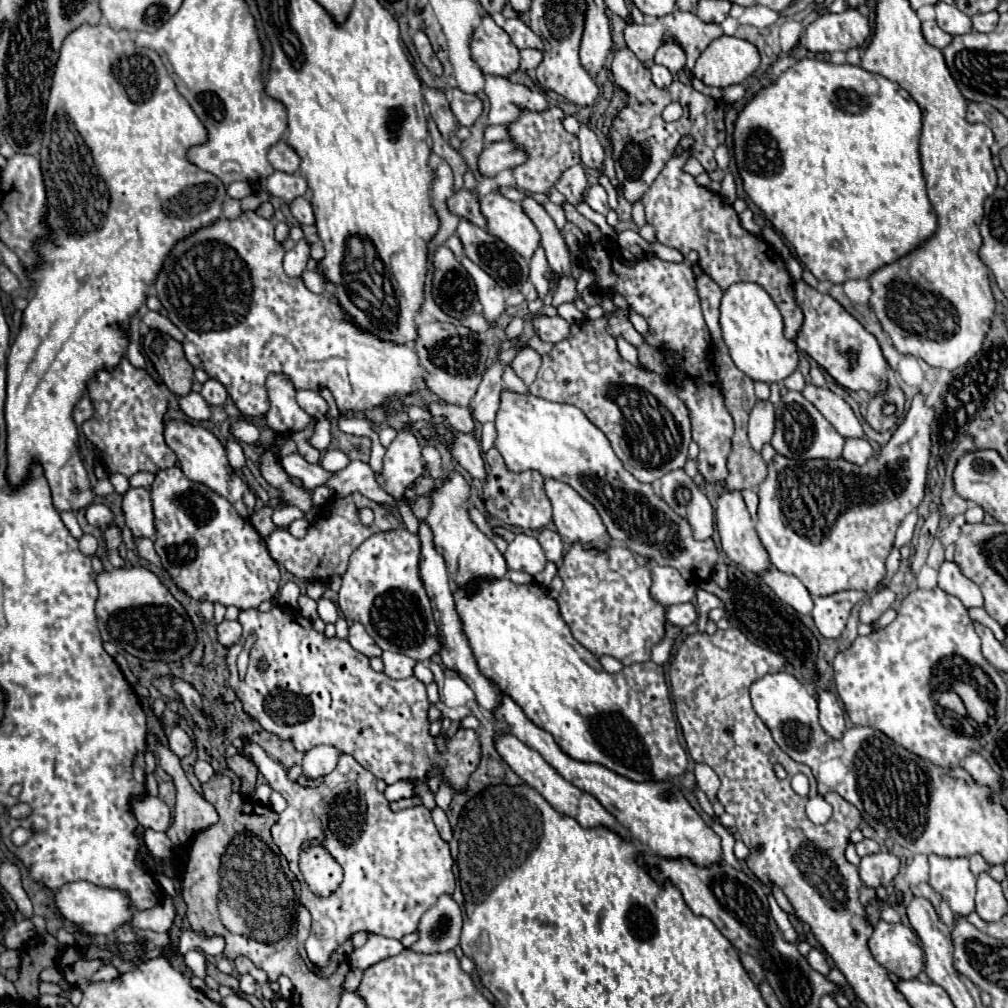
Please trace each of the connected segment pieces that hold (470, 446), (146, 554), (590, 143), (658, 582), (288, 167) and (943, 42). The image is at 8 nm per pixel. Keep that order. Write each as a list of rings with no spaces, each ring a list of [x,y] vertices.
[[[459,431],[453,433],[455,433],[455,443],[449,451],[459,461],[459,465],[471,473],[471,477],[485,481],[487,473],[485,473],[485,461],[483,461],[483,451],[479,441],[473,435],[463,435]]]
[[[139,537],[139,539],[135,539],[135,545],[137,545],[137,553],[139,553],[139,557],[143,557],[143,559],[147,559],[149,563],[155,563],[157,567],[161,567],[159,557],[155,555],[155,549],[153,549],[151,539],[147,539],[147,537]]]
[[[581,125],[579,143],[581,143],[581,163],[583,163],[585,167],[591,167],[591,169],[601,171],[601,169],[603,169],[605,151],[603,151],[603,145],[599,143],[597,135],[595,135],[589,127]]]
[[[647,561],[653,573],[653,587],[651,587],[651,595],[655,595],[655,599],[659,603],[663,603],[665,607],[671,607],[675,603],[685,603],[691,601],[695,597],[695,585],[687,583],[679,571],[675,571],[673,567],[659,567],[657,563]]]
[[[283,139],[269,149],[269,161],[271,161],[273,169],[285,171],[285,173],[297,173],[299,171],[299,163],[301,163],[301,159],[295,153],[295,149],[289,147]]]
[[[923,21],[921,31],[923,31],[925,41],[929,45],[933,45],[933,47],[939,47],[939,49],[947,47],[947,43],[951,43],[951,39],[953,39],[949,33],[945,33],[943,29],[939,29],[939,25],[935,21]]]

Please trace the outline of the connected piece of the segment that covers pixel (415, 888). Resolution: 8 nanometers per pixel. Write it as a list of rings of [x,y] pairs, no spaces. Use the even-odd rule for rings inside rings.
[[[243,737],[243,755],[257,765],[259,773],[263,773],[267,783],[277,793],[281,793],[287,801],[285,811],[279,813],[279,819],[271,827],[271,837],[273,837],[273,843],[289,861],[291,871],[297,875],[303,889],[301,905],[305,905],[313,917],[311,933],[305,943],[309,961],[313,965],[327,967],[331,953],[341,943],[345,943],[347,939],[351,939],[355,933],[361,933],[361,931],[391,937],[391,939],[403,939],[405,935],[415,933],[415,927],[419,925],[423,911],[427,911],[427,907],[431,907],[439,895],[453,893],[455,875],[453,875],[453,859],[449,853],[449,843],[443,841],[439,831],[435,829],[429,809],[425,809],[423,805],[415,805],[401,811],[393,811],[385,795],[377,789],[377,777],[371,771],[363,769],[351,755],[341,755],[341,761],[337,763],[335,771],[329,773],[319,787],[301,787],[299,783],[291,781],[287,777],[285,767],[273,761],[255,741],[247,737]],[[303,843],[323,847],[343,869],[341,885],[327,899],[315,895],[307,887],[299,871],[299,851]]]

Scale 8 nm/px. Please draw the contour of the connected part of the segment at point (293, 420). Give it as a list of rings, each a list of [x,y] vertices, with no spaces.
[[[269,375],[267,391],[269,391],[271,407],[265,419],[267,419],[267,425],[277,435],[287,435],[291,431],[299,431],[307,427],[311,417],[297,405],[295,387],[287,383],[285,375]]]

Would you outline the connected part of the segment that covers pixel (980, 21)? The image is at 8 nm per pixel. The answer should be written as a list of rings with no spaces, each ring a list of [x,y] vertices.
[[[989,11],[989,13],[981,13],[981,15],[973,15],[973,29],[979,33],[989,33],[995,29],[995,23],[999,21],[999,13],[997,11]]]

